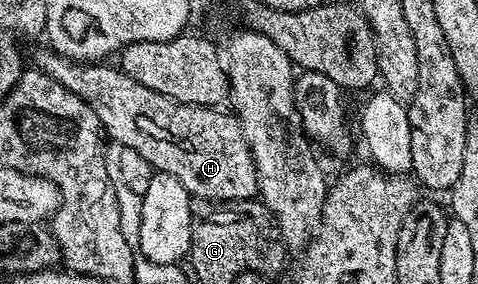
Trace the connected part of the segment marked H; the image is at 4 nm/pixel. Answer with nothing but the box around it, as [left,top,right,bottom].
[33,46,259,202]

